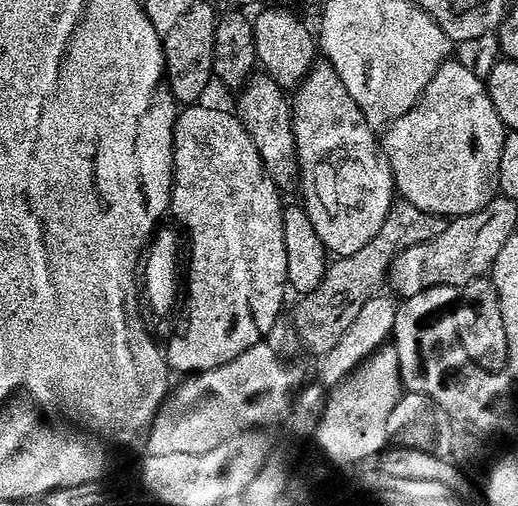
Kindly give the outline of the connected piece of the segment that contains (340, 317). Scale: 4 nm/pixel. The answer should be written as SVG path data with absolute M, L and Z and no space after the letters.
M396 198L391 204L389 213L385 213L385 221L381 221L381 229L377 229L369 245L365 245L365 249L352 255L332 258L328 262L321 285L317 285L313 293L298 300L299 304L291 315L296 337L313 354L326 357L333 349L333 345L341 341L345 329L353 325L365 301L380 294L387 281L387 271L391 268L391 262L397 257L397 253L409 249L411 245L421 245L421 241L433 241L437 233L445 230L447 222L444 216L425 213L425 209L417 209L417 205L413 205L407 199Z

